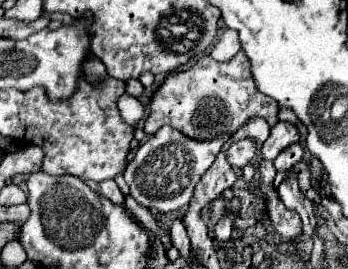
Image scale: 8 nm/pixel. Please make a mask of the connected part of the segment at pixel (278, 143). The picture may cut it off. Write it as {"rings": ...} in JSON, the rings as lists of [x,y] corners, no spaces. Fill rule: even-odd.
{"rings":[[[277,122],[271,128],[269,138],[261,146],[261,152],[263,152],[265,160],[275,160],[279,152],[283,152],[287,146],[291,146],[295,142],[299,142],[299,130],[297,130],[297,126],[289,124],[289,122]]]}

